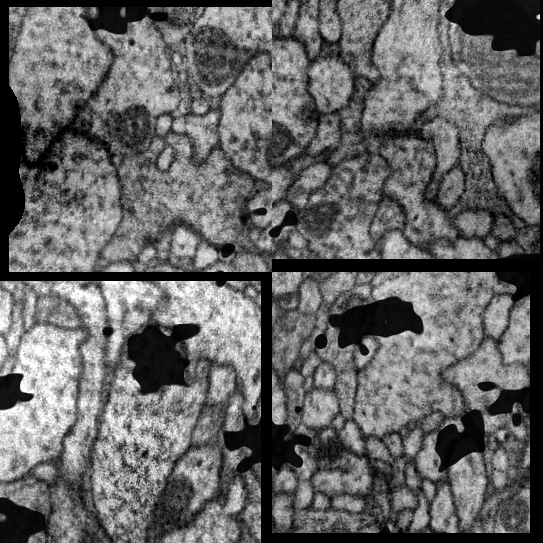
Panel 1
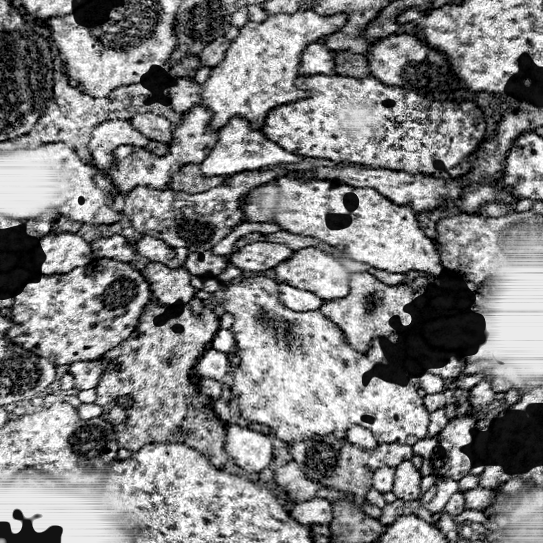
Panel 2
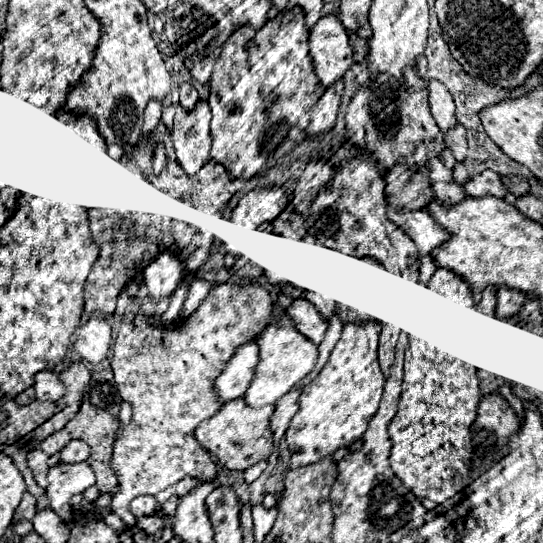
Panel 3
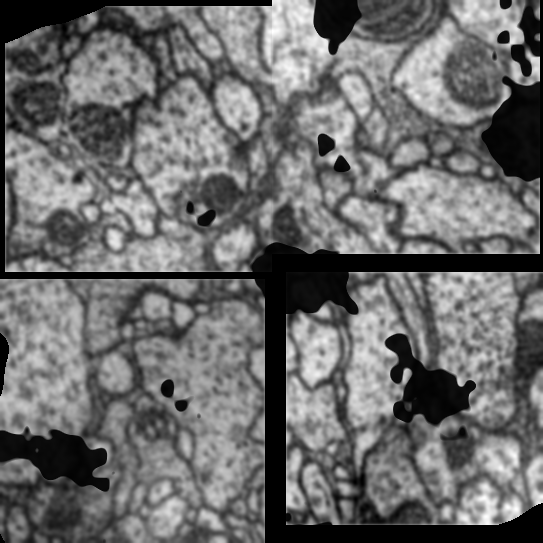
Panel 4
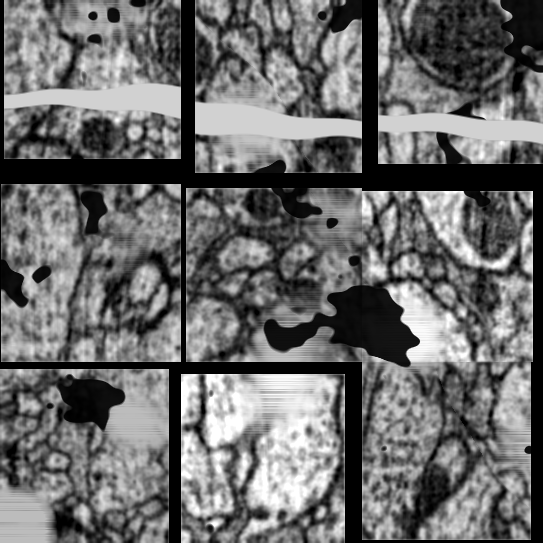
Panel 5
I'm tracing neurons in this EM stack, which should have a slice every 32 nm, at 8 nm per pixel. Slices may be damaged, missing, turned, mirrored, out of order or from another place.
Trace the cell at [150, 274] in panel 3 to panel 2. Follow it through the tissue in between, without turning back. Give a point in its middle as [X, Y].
[210, 363]

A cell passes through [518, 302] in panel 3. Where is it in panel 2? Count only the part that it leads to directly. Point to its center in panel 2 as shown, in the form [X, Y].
[318, 58]

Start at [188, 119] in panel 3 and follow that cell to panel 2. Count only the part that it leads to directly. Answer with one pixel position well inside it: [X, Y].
[87, 374]

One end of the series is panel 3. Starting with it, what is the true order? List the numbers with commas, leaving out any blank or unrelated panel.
3, 5, 4, 1, 2

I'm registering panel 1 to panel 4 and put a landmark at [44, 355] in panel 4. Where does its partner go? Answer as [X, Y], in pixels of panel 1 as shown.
[64, 237]

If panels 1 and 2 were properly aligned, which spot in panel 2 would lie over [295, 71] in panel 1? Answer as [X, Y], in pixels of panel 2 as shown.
[48, 288]

